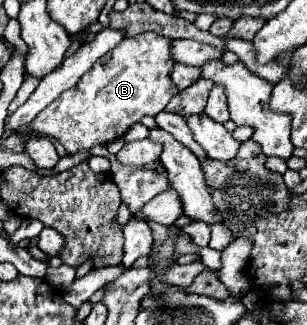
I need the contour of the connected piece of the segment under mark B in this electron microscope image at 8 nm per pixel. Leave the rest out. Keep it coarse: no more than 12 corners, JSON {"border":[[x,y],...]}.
{"border":[[124,38],[26,138],[68,154],[122,138],[178,94],[172,40]]}

